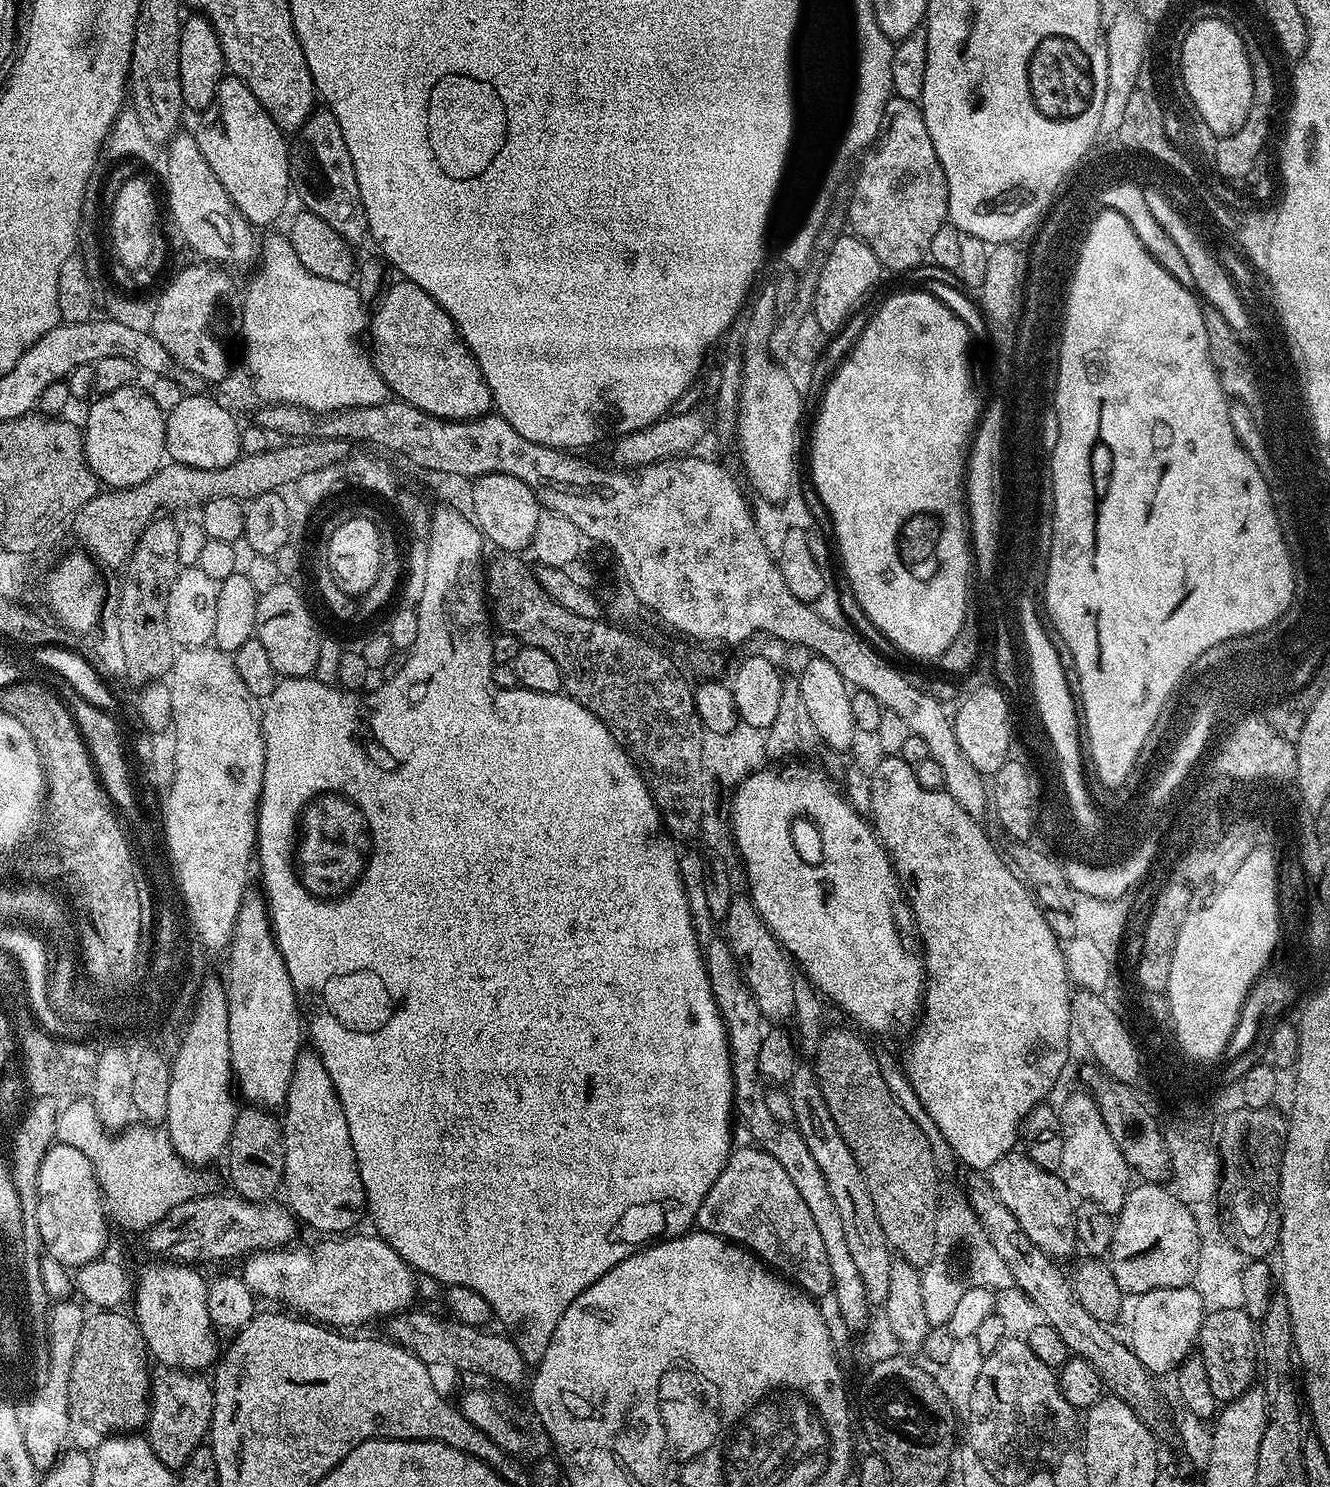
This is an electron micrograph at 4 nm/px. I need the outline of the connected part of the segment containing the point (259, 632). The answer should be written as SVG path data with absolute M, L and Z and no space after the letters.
M292 582L275 584L270 590L259 593L256 602L256 631L254 639L262 642L270 662L274 665L277 677L280 678L308 678L313 675L318 661L318 648L322 632L316 629L316 620L304 601L304 596L292 585Z

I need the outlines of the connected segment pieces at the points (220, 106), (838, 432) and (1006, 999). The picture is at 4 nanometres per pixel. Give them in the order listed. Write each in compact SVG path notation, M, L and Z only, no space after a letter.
M228 74L220 81L218 90L212 99L212 105L203 109L200 129L195 129L194 135L206 162L210 162L210 170L214 170L214 178L222 182L222 190L230 194L234 206L248 219L253 226L272 224L284 212L284 207L290 200L290 181L288 179L288 157L290 144L285 133L266 114L264 107L250 94L250 90L237 76Z
M917 290L917 292L900 292L897 296L892 296L876 313L872 312L868 324L862 330L862 334L853 346L852 351L844 357L842 363L836 368L834 375L827 381L823 389L824 401L820 404L820 413L816 416L816 425L812 428L812 484L816 487L816 492L820 495L820 500L824 503L824 508L828 511L828 516L832 519L832 528L836 531L836 544L840 547L840 556L844 559L844 572L848 575L848 580L852 583L852 596L856 599L858 607L864 611L864 616L893 644L896 648L901 648L908 656L917 656L917 660L925 661L928 653L938 653L939 650L948 644L960 625L960 615L964 607L964 583L965 572L969 571L967 545L964 543L964 536L967 533L968 513L960 508L960 460L964 460L964 439L968 437L968 428L972 428L972 416L976 416L976 403L981 397L972 385L972 368L968 365L968 340L970 333L968 327L951 312L938 298L934 298L928 292Z
M888 754L876 764L876 769L871 770L870 802L872 811L870 823L876 829L876 836L880 839L888 857L892 860L892 869L900 880L901 889L912 909L912 918L916 926L916 935L920 938L920 947L924 954L924 998L922 1011L918 1023L911 1033L912 1041L908 1044L908 1053L902 1056L902 1067L908 1077L913 1092L918 1096L918 1101L925 1108L926 1113L933 1119L933 1124L938 1126L942 1137L949 1143L955 1159L965 1164L968 1170L991 1170L994 1162L1006 1153L1017 1147L1018 1137L1022 1132L1024 1119L1030 1115L1040 1104L1049 1099L1048 1091L1056 1084L1056 1079L1068 1068L1067 1046L1068 1039L1074 1032L1072 1022L1072 992L1068 977L1065 949L1056 941L1056 932L1048 925L1048 920L1043 916L1041 905L1036 902L1033 893L1025 884L1020 882L1007 869L1005 862L999 857L999 852L992 844L991 838L984 830L977 817L966 814L954 798L943 790L926 790L918 786L918 778L913 765L902 760L899 755Z

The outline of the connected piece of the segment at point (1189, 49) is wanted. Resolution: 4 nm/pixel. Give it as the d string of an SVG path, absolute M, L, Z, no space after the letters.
M1224 20L1202 23L1188 37L1184 49L1184 64L1180 68L1185 94L1206 122L1215 137L1229 136L1238 131L1250 114L1250 106L1257 99L1252 81L1250 49L1232 25Z

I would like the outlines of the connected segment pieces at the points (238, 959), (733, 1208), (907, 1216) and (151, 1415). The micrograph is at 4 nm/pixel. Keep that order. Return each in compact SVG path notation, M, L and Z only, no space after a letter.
M245 895L240 903L238 918L234 922L232 941L226 949L228 955L228 1033L230 1034L230 1058L235 1087L245 1096L249 1105L276 1110L281 1107L288 1093L290 1078L294 1072L296 1058L302 1050L302 1009L296 1002L296 991L290 982L286 962L276 946L272 935L272 921L268 918L268 905L263 895Z
M757 1147L736 1148L729 1153L726 1166L720 1170L718 1178L704 1194L702 1206L696 1209L695 1225L699 1231L714 1233L715 1236L745 1246L753 1255L759 1256L769 1267L782 1273L801 1291L814 1298L832 1291L833 1275L830 1273L826 1246L823 1245L821 1231L815 1225L802 1194L795 1189L786 1170Z
M829 1027L823 1033L820 1045L814 1057L816 1081L822 1086L822 1098L826 1098L826 1106L830 1106L830 1118L834 1118L834 1126L838 1126L838 1134L846 1138L846 1146L854 1154L862 1174L866 1178L866 1186L870 1186L870 1198L874 1198L874 1210L878 1210L878 1222L882 1222L882 1230L893 1253L899 1259L913 1264L918 1270L924 1270L931 1260L937 1259L935 1250L935 1220L940 1215L940 1179L942 1173L936 1168L934 1154L926 1134L887 1089L885 1079L876 1061L876 1052L868 1049L851 1027Z
M156 1366L150 1372L146 1439L167 1468L179 1470L195 1448L205 1443L212 1426L212 1386L203 1375L182 1368Z

